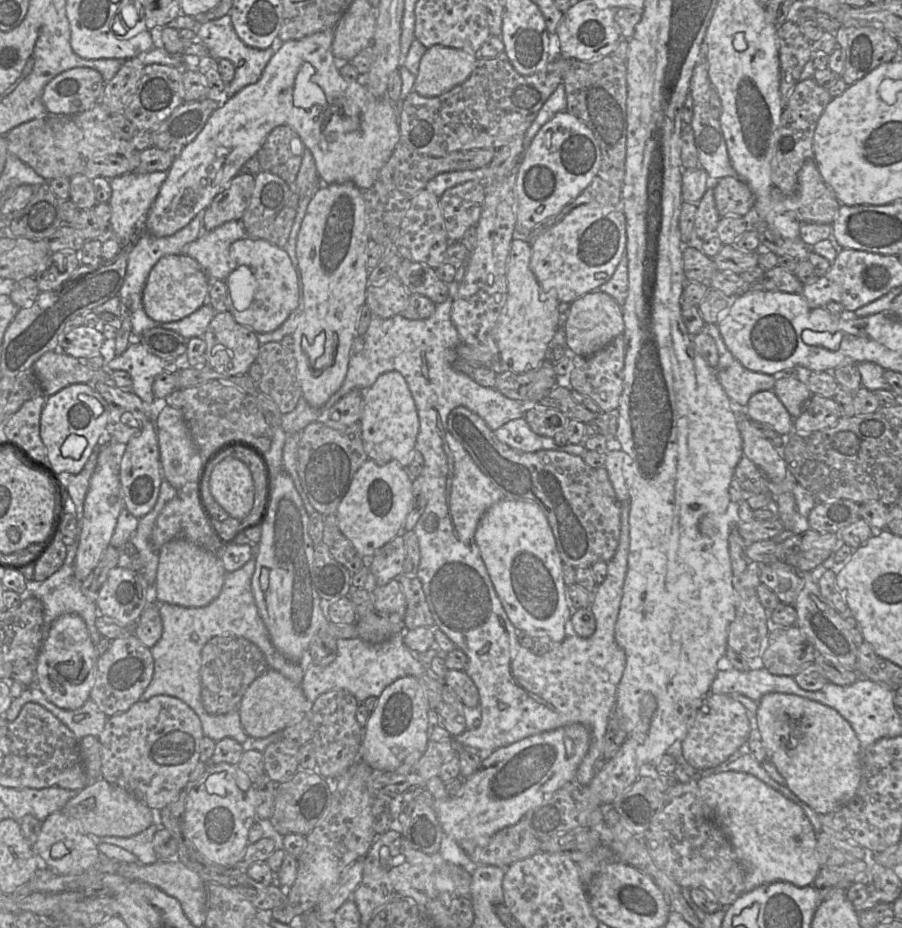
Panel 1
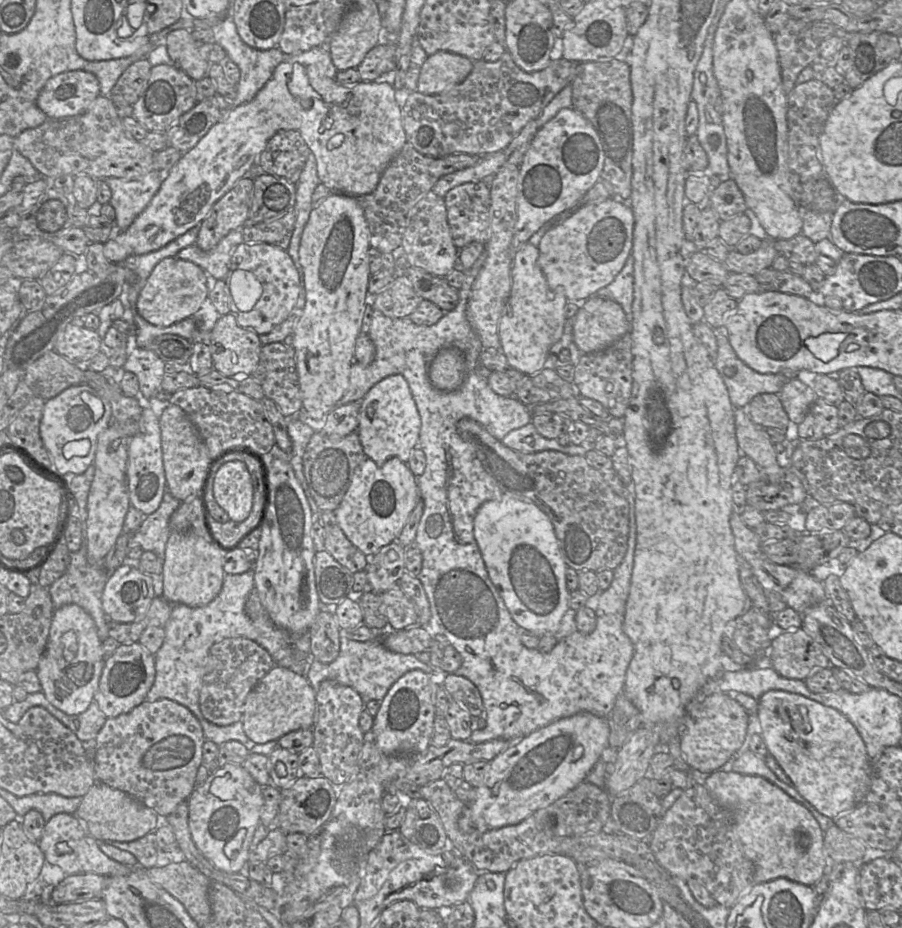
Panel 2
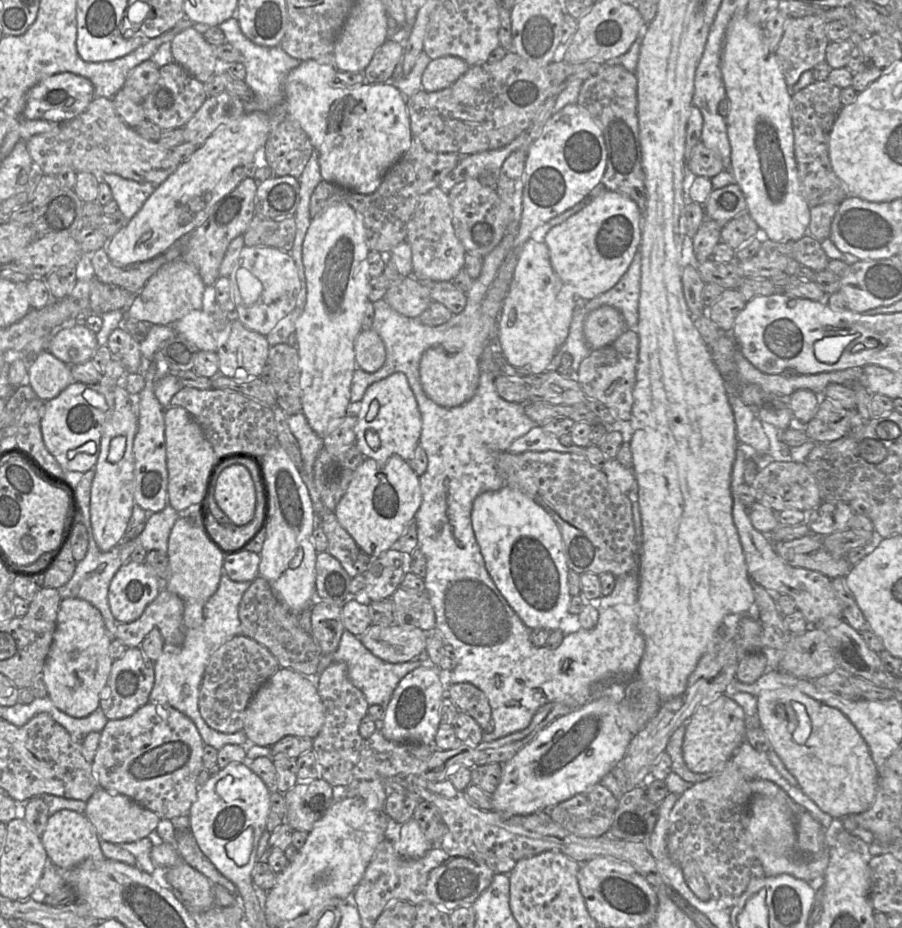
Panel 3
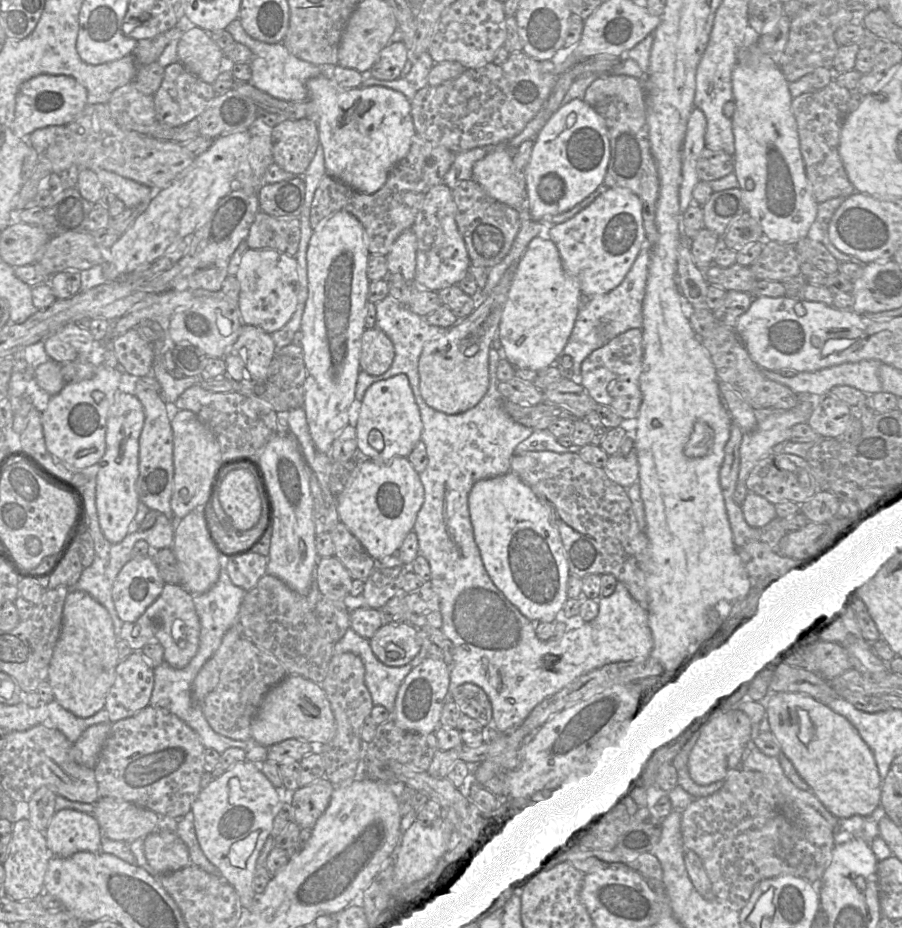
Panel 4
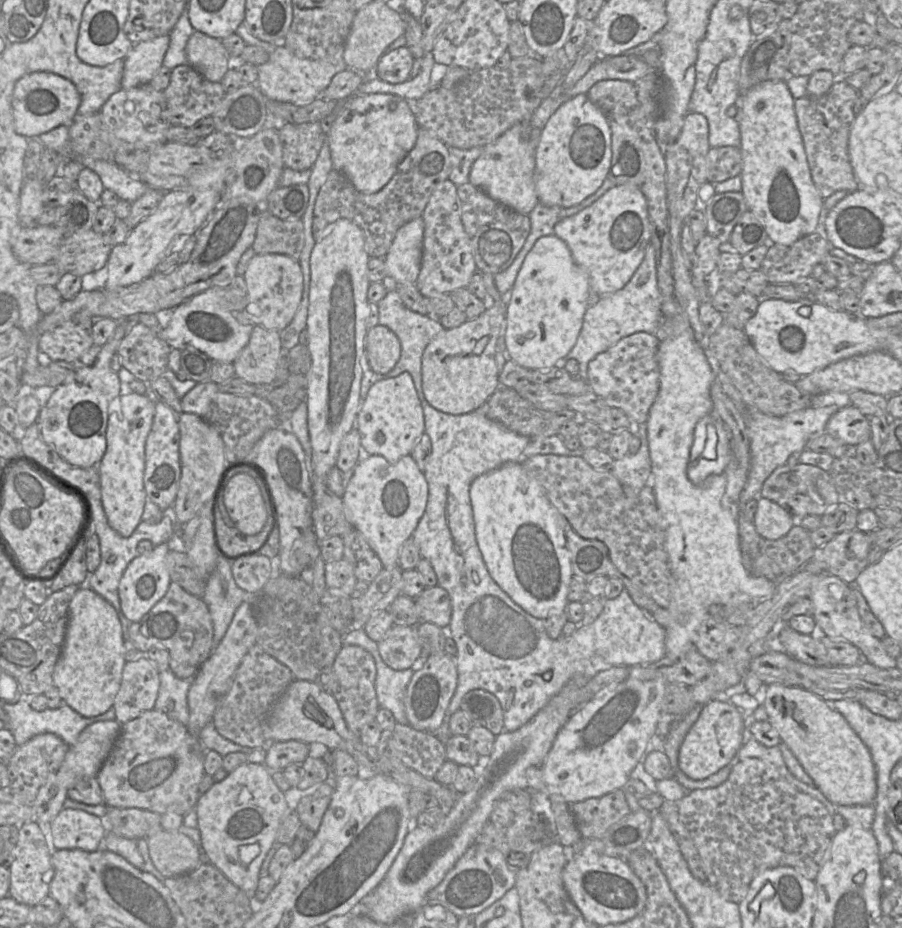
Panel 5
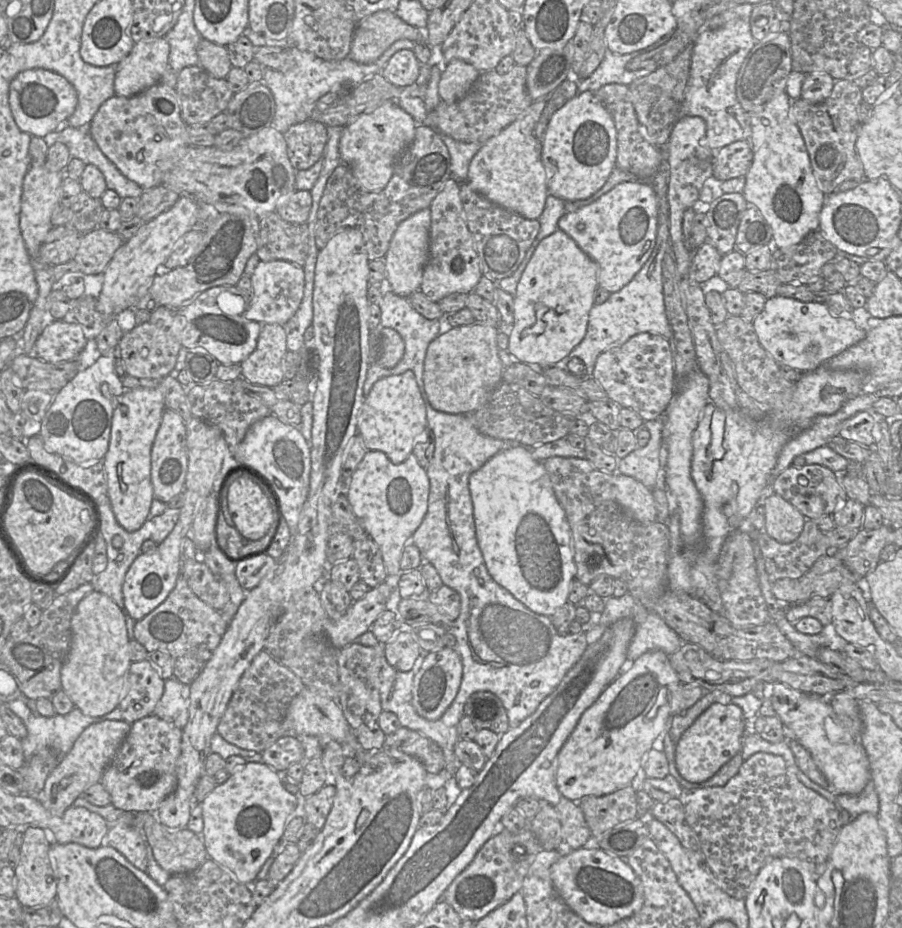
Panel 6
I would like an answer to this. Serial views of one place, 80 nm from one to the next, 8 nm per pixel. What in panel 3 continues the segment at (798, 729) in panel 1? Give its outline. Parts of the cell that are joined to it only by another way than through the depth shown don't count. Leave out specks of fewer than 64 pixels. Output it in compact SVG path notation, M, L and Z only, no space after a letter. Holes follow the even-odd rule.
M779 687L760 693L757 714L772 750L797 779L798 787L823 812L842 820L871 807L876 796L879 771L867 743L840 710L795 688Z

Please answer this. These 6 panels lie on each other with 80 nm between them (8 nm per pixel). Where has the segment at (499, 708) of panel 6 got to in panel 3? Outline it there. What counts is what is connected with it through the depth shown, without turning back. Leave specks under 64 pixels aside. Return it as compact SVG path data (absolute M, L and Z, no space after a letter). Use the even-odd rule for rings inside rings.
M467 682L450 683L447 695L455 706L470 715L482 728L492 723L492 711L486 695L473 684Z

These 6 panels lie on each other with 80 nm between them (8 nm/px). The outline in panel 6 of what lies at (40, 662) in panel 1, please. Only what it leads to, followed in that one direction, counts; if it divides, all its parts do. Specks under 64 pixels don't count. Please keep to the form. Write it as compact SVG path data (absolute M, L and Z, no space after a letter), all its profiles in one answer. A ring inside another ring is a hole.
M93 590L77 605L71 628L71 645L61 668L62 690L83 714L104 716L118 707L128 692L132 661L125 617L113 599Z

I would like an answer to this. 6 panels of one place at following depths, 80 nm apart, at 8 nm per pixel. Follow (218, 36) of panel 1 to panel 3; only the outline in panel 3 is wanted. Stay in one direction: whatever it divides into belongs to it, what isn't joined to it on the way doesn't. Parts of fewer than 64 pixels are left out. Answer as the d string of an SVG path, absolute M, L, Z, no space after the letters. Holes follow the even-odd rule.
M231 17L218 26L224 33L226 42L236 48L242 55L242 63L246 70L244 81L254 93L251 101L244 102L245 112L269 112L285 99L284 84L289 72L301 61L288 55L280 46L265 47L253 43L241 31L236 17Z

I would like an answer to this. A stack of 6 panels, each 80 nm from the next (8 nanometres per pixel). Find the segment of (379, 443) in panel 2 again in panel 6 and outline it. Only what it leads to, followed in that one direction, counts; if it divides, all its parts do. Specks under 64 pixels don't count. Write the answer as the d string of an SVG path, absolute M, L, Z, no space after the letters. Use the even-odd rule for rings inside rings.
M410 370L403 374L386 376L374 383L364 398L357 421L357 434L363 447L367 451L383 452L394 465L407 459L426 429L426 406L415 375Z

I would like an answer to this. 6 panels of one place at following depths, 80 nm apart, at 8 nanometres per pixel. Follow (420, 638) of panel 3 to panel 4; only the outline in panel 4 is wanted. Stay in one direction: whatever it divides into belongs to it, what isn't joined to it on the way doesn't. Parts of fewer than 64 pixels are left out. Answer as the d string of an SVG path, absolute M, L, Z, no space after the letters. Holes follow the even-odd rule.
M406 622L383 624L369 643L378 660L391 667L409 664L421 650L418 629Z

